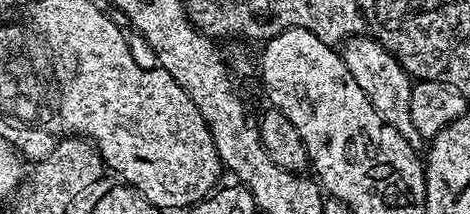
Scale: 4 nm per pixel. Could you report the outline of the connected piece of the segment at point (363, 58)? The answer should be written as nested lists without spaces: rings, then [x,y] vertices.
[[[363,34],[346,41],[340,52],[342,61],[348,66],[352,78],[356,78],[356,86],[364,90],[364,94],[370,99],[372,106],[380,114],[380,118],[384,118],[384,122],[391,124],[409,144],[421,145],[424,138],[412,124],[412,110],[410,109],[412,77],[382,42],[369,40],[368,37],[369,35]]]

